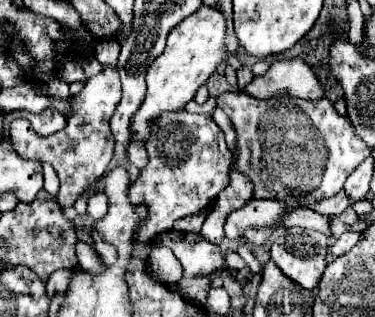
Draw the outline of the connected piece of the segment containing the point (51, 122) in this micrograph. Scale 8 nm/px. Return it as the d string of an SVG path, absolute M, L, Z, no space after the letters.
M44 110L40 114L20 114L18 118L28 118L32 122L36 134L40 134L40 136L54 134L66 126L66 118L54 110Z

